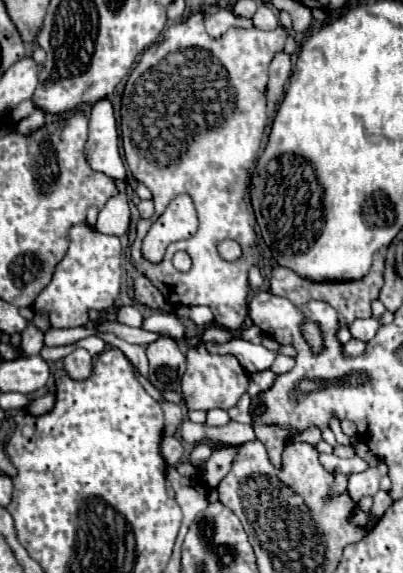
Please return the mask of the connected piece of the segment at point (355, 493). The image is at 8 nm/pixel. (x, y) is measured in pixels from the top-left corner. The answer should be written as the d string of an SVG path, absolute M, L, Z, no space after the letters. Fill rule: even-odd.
M379 461L377 467L369 467L363 473L351 473L347 475L347 495L351 497L353 503L359 503L361 497L373 497L379 491L379 479L381 475L387 473L387 467L383 461Z

